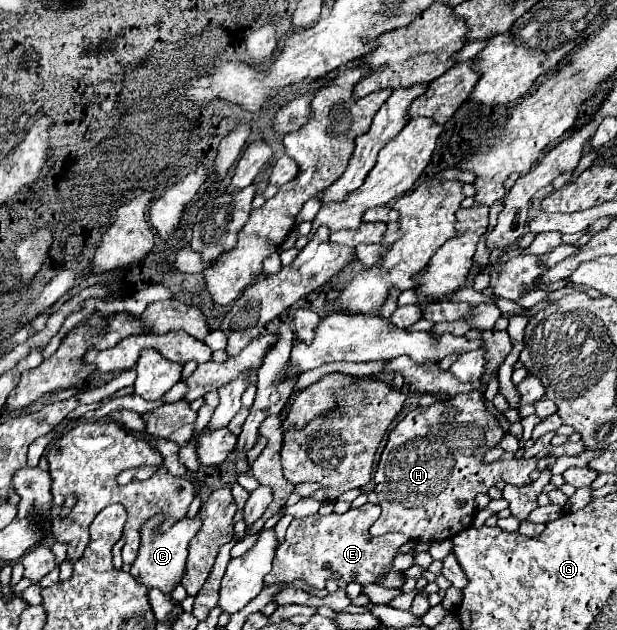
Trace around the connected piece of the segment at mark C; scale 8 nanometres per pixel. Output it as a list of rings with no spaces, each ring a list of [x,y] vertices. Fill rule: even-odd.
[[[154,516],[142,526],[142,544],[140,544],[140,550],[138,550],[138,558],[132,562],[130,574],[136,578],[136,582],[142,582],[146,588],[158,588],[166,596],[170,596],[174,586],[182,580],[184,562],[186,562],[186,556],[188,556],[188,542],[198,534],[202,522],[200,522],[198,516],[192,518],[192,520],[182,518],[168,532],[156,534],[156,528],[160,526],[160,522],[162,522],[162,516]]]

